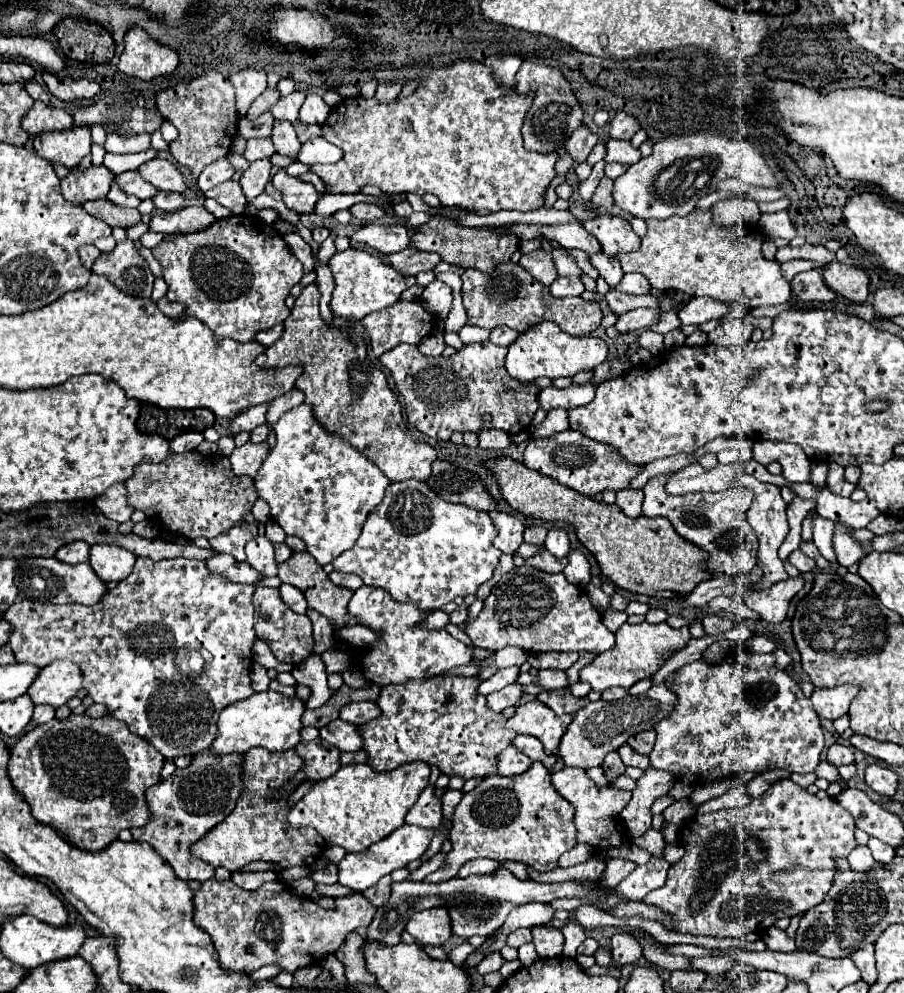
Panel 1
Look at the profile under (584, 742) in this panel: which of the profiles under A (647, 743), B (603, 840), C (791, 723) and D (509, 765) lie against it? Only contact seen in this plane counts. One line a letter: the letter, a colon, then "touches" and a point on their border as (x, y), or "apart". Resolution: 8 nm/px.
A: touches (638, 732)
B: touches (576, 767)
C: touches (672, 708)
D: apart

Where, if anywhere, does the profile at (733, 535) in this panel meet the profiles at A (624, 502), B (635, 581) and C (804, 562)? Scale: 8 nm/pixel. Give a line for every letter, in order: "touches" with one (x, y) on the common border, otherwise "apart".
A: touches (642, 502)
B: touches (684, 539)
C: apart

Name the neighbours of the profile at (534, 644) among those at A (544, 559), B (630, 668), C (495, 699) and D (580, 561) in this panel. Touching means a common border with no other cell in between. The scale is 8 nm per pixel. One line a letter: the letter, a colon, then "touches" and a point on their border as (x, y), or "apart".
A: touches (543, 569)
B: touches (611, 647)
C: apart
D: touches (572, 583)

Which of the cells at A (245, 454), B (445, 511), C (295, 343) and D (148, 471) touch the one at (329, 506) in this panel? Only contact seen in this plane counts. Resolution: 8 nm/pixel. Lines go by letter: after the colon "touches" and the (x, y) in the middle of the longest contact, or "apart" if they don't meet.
A: touches (262, 464)
B: touches (364, 524)
C: touches (348, 441)
D: touches (255, 488)

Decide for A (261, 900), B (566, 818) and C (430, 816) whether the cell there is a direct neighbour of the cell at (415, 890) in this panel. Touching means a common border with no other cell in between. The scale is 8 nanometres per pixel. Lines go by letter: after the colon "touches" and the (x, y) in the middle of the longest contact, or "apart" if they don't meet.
A: touches (373, 917)
B: touches (441, 881)
C: apart

